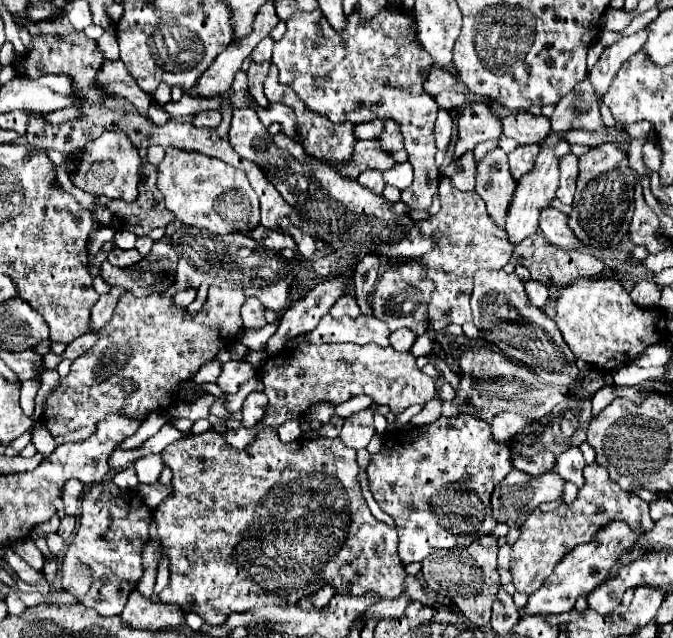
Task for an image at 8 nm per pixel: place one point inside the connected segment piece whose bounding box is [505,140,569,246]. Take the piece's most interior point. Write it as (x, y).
(534, 191)

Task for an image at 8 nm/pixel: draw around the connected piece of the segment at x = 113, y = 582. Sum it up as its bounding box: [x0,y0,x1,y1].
[61,480,149,616]

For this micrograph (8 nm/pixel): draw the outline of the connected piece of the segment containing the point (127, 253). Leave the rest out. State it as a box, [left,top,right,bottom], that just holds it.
[107,248,141,268]

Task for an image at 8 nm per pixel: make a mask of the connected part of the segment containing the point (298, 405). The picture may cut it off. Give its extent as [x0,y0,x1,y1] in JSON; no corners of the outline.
[257,344,435,428]

